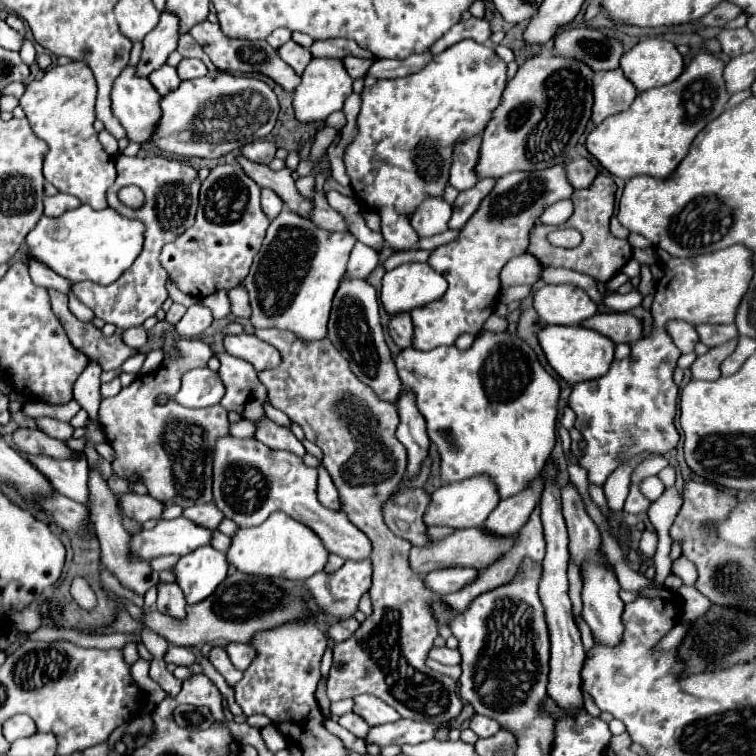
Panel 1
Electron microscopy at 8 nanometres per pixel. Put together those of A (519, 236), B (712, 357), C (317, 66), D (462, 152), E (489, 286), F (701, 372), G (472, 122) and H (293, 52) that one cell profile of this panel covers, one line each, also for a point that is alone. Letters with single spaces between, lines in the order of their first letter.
A E
B F
C
D
G
H

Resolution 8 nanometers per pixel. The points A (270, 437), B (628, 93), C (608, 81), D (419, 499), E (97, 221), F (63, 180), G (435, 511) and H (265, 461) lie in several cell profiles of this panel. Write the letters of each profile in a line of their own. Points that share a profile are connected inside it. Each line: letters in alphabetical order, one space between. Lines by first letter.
A
B C
D
E
F
G
H

